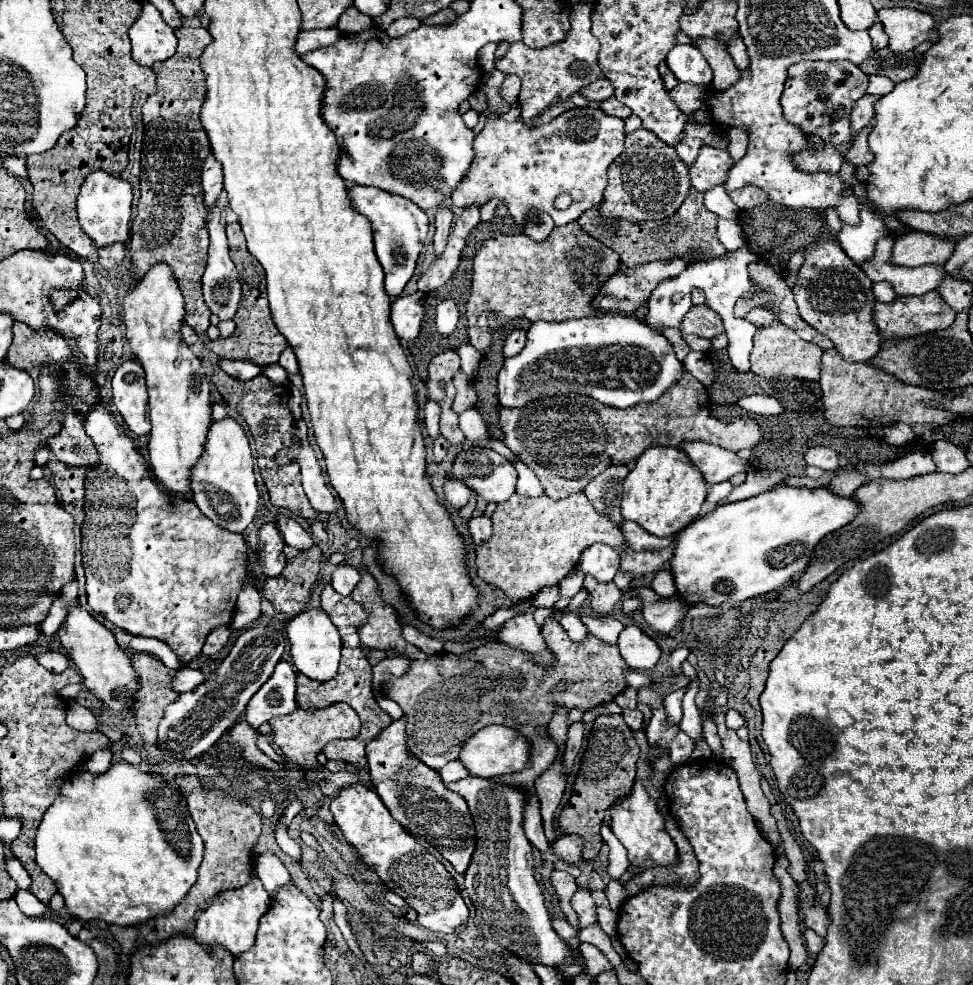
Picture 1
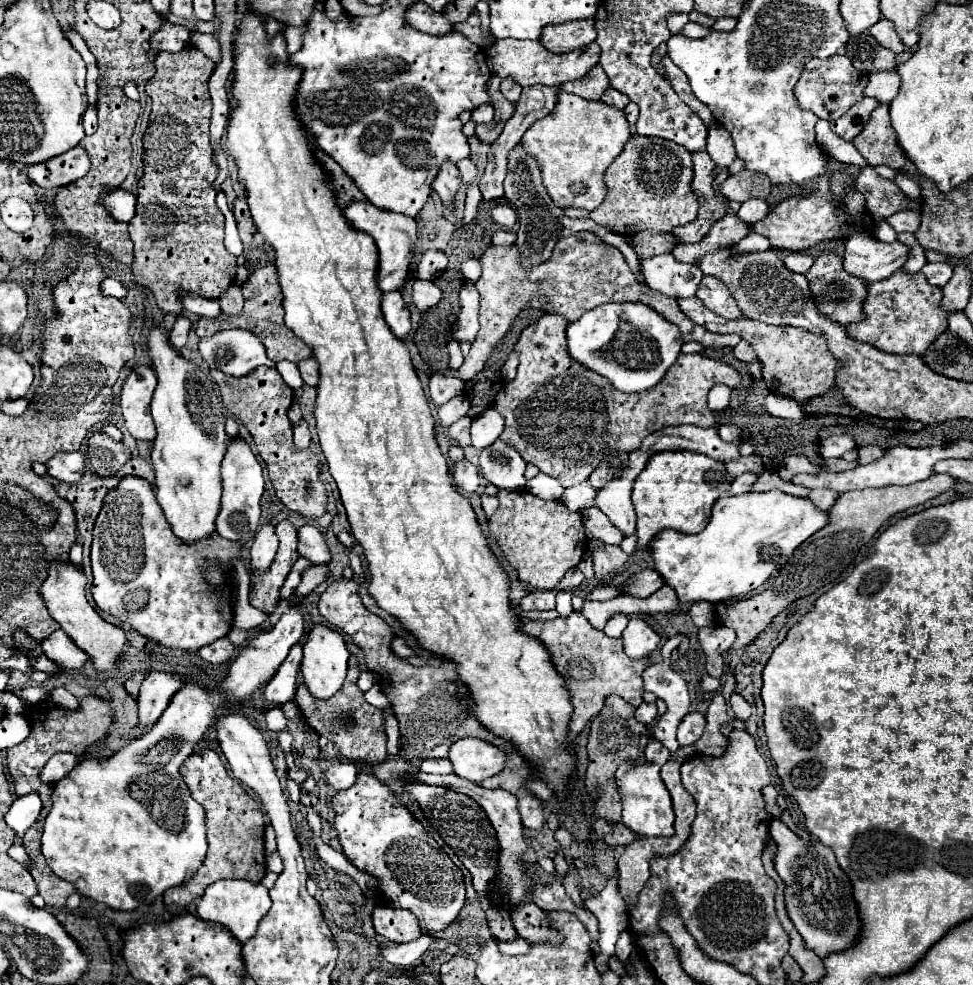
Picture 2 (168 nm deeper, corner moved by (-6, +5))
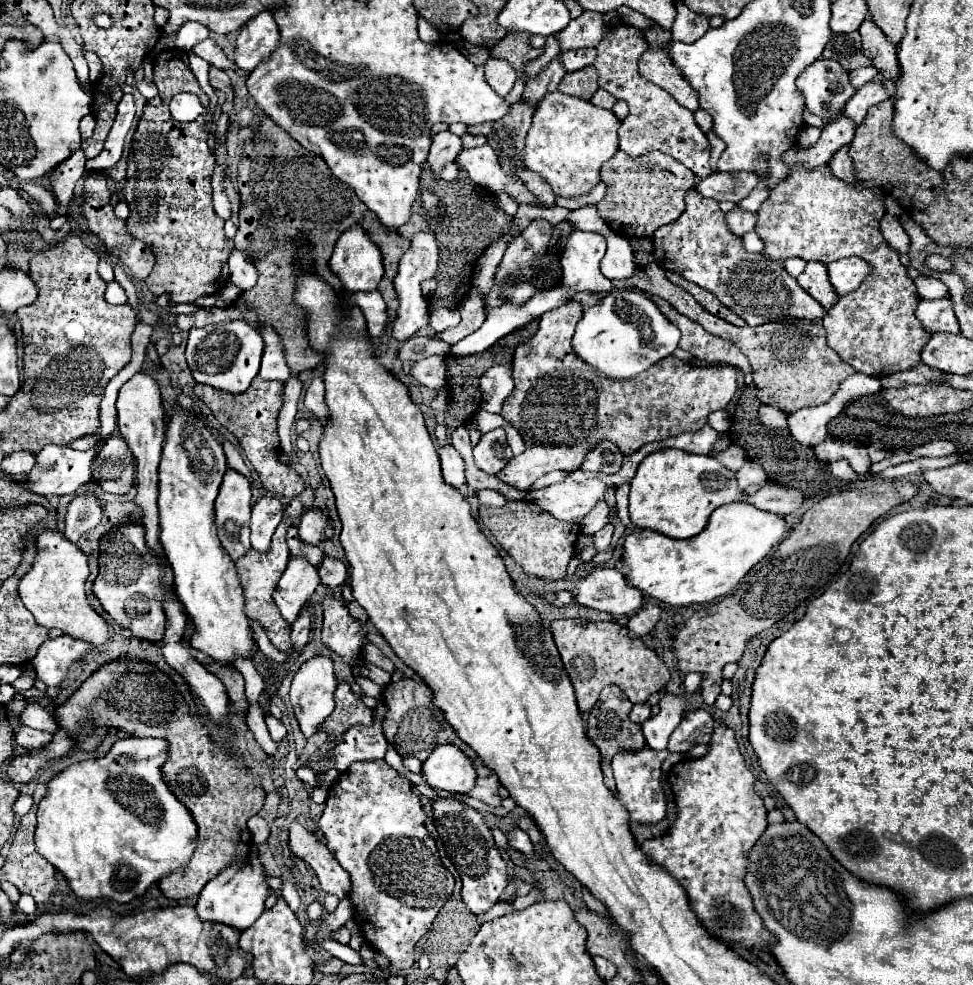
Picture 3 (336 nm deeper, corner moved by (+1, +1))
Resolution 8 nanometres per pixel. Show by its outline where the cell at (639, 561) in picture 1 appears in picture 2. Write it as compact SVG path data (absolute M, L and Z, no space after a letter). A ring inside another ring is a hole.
M596 507L584 509L582 515L584 515L584 531L586 531L588 539L596 537L608 545L620 545L622 543L622 539L624 539L622 533L610 523L610 519L600 509L596 509Z

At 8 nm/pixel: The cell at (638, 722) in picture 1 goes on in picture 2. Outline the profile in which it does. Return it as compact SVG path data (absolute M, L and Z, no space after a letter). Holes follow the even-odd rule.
M642 703L638 709L636 709L636 719L644 725L652 723L658 715L658 709L656 709L656 703Z

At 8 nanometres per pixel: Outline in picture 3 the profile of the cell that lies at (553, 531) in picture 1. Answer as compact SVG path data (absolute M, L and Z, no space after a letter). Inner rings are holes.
M509 501L499 509L479 507L479 517L483 525L501 543L501 547L525 569L525 573L547 581L557 581L565 577L567 563L575 553L575 543L581 533L579 523L571 521L569 525L569 523L557 521L555 517L541 511L537 505L529 501Z

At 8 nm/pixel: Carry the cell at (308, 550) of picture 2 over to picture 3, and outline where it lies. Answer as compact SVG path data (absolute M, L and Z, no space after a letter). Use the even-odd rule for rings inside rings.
M325 557L321 567L319 567L319 577L321 577L321 585L325 585L327 589L337 589L341 585L345 585L347 581L347 567L333 559L333 557Z

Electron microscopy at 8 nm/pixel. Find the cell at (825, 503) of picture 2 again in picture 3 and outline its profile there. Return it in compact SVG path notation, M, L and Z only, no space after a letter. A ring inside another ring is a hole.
M667 447L647 455L641 461L637 475L631 481L629 515L635 527L667 533L671 539L689 539L705 529L709 515L723 503L751 503L757 509L785 515L803 505L803 495L797 489L785 489L775 483L761 487L753 495L747 495L737 487L735 473L721 465L715 457Z

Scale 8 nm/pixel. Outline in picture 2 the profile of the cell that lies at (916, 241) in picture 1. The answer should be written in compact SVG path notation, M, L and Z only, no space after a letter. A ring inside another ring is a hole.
M854 233L854 237L846 239L844 269L850 275L874 283L898 271L908 257L910 247L900 241L884 243L870 233Z

